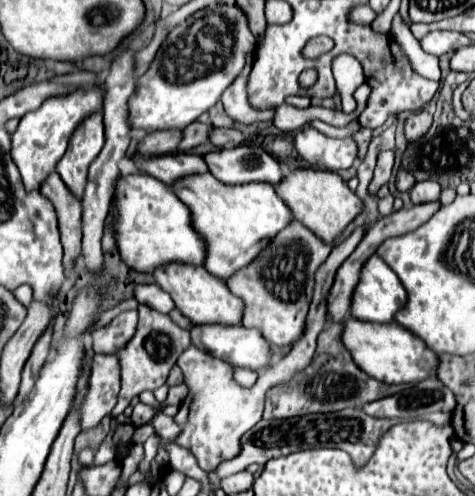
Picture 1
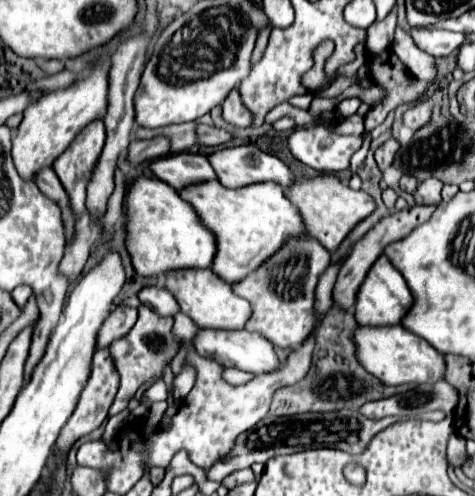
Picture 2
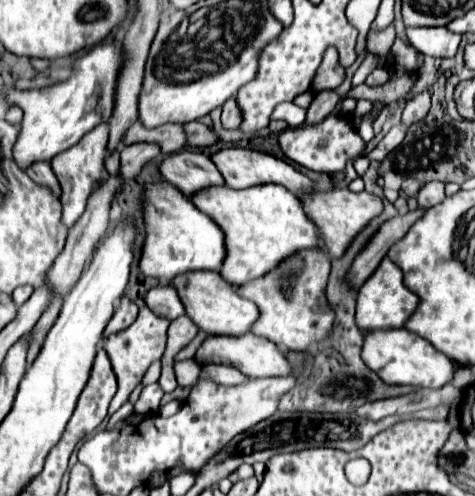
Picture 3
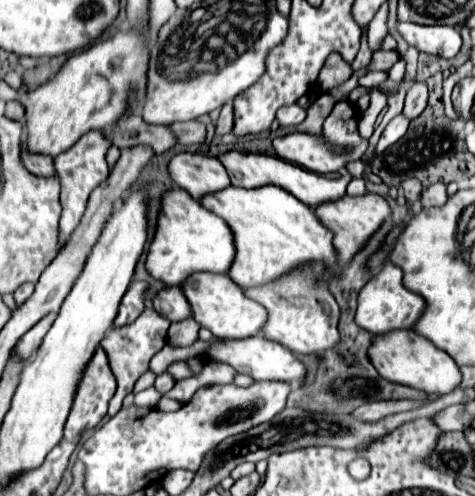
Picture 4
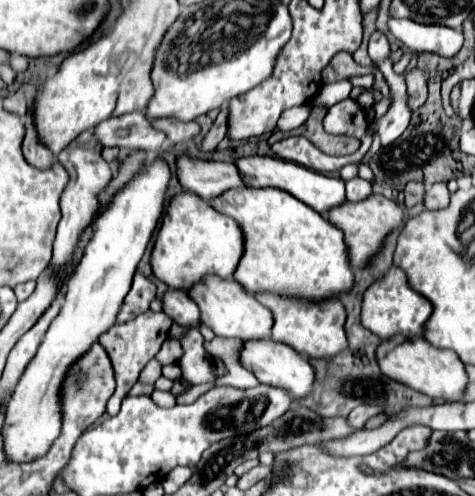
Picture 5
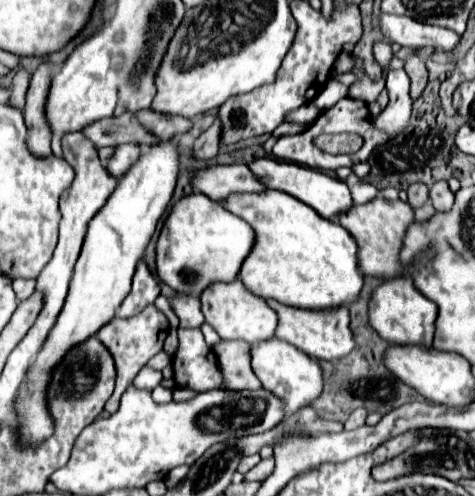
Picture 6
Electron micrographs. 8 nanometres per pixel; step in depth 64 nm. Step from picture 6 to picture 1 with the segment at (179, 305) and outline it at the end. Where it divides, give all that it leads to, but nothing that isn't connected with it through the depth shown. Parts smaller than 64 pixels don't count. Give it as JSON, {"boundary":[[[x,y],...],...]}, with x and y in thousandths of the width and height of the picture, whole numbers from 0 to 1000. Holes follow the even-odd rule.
{"boundary":[[[291,573],[282,581],[282,601],[291,605],[291,613],[307,613],[337,633],[354,633],[366,621],[362,601],[328,573]]]}

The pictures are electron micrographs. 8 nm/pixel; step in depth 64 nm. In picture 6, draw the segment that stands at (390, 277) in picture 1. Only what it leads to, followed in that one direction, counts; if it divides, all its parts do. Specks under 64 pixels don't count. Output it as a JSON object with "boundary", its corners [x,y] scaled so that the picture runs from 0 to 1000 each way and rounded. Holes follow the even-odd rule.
{"boundary":[[[859,552],[834,556],[834,565],[808,565],[792,589],[783,589],[783,605],[775,609],[775,645],[783,661],[817,694],[893,694],[909,698],[914,681],[914,649],[918,649],[922,621],[914,609],[905,609],[897,597],[888,597]]]}

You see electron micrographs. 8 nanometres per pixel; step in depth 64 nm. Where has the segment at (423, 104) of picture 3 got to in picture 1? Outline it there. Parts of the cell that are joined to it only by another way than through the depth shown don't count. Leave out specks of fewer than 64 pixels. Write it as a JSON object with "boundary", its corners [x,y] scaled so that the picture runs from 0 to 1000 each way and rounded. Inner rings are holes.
{"boundary":[[[901,222],[863,230],[855,242],[855,282],[876,286],[884,274],[893,274],[893,266],[901,266],[901,258],[905,258],[905,226]]]}

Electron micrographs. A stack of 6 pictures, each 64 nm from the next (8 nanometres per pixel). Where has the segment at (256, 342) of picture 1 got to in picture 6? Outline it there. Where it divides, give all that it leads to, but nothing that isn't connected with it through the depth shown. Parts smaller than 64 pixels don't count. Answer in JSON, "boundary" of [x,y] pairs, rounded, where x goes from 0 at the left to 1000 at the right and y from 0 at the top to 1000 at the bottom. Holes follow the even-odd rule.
{"boundary":[[[560,685],[556,694],[526,702],[526,738],[556,782],[564,782],[573,794],[598,806],[602,831],[623,831],[636,819],[648,819],[657,806],[665,806],[678,790],[678,746],[665,726],[619,702],[615,694],[602,694],[594,685]]]}

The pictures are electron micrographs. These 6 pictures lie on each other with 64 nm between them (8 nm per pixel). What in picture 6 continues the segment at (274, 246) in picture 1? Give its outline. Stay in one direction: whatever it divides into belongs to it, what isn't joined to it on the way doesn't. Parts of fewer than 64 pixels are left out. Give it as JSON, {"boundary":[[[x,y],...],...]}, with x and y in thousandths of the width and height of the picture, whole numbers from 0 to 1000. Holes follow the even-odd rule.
{"boundary":[[[560,605],[564,617],[585,633],[585,661],[581,661],[581,681],[598,685],[640,714],[669,722],[669,726],[691,726],[707,730],[724,722],[728,714],[741,710],[745,702],[745,677],[737,665],[737,637],[733,621],[699,621],[699,629],[648,629],[640,621],[615,621],[598,617],[581,605]]]}

